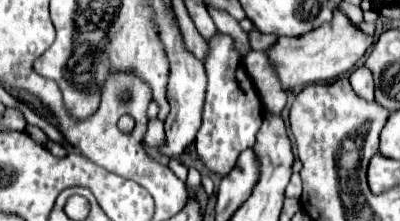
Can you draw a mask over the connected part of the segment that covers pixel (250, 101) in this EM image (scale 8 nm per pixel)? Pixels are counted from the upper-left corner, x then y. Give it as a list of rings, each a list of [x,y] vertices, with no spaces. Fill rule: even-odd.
[[[216,33],[206,39],[208,55],[204,57],[204,69],[208,75],[208,91],[202,115],[202,127],[196,135],[196,151],[202,165],[226,177],[234,167],[240,151],[254,147],[256,133],[264,119],[264,105],[256,93],[256,87],[244,71],[244,57],[240,55],[234,39],[224,33]]]

